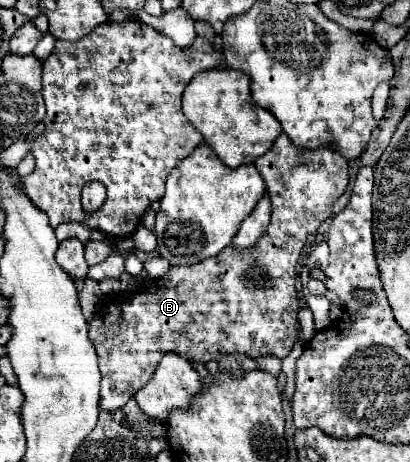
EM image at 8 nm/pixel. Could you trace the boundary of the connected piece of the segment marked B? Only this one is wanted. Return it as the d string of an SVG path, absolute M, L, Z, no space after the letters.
M282 132L274 146L254 160L254 166L260 170L260 176L266 182L268 198L272 202L272 218L266 232L252 248L234 250L228 246L212 260L208 258L194 266L172 266L164 278L140 286L138 294L104 298L102 308L90 322L90 340L98 352L98 364L102 372L102 408L122 408L134 396L134 392L150 380L156 364L168 350L202 362L208 362L218 352L242 352L252 358L260 354L274 354L284 358L292 350L294 340L298 338L298 292L294 288L296 262L308 236L314 234L320 224L332 216L334 202L346 190L348 160L342 158L340 152L336 152L332 146L316 150L296 148Z

